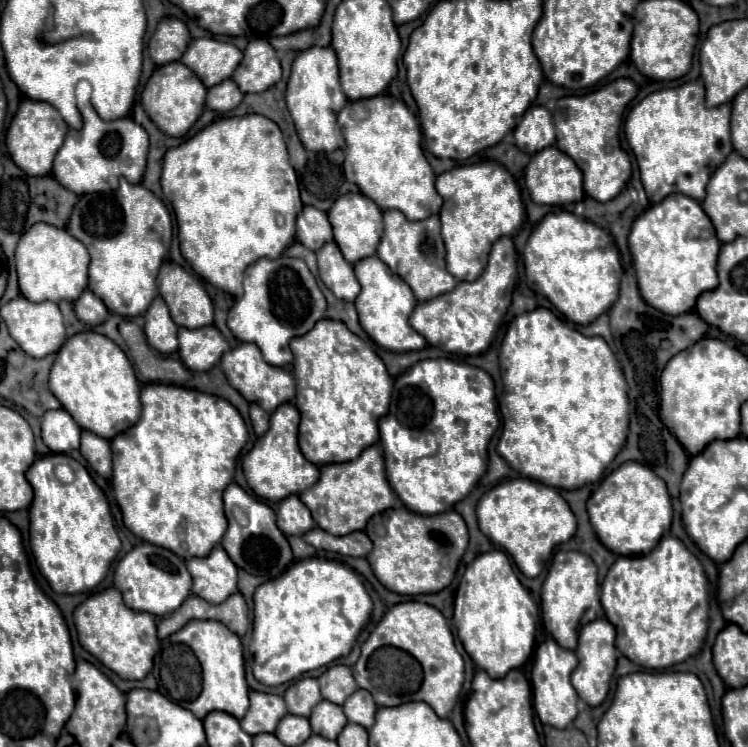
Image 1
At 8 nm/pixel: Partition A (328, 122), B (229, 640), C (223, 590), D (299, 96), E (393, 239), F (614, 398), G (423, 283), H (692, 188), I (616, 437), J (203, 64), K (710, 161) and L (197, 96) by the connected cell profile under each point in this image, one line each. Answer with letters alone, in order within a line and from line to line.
A D
B
C
E G
F I
H K
J
L

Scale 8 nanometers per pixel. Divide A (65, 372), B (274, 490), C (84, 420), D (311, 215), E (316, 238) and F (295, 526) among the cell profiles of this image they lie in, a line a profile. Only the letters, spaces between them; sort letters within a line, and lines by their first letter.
A C
B
D E
F

